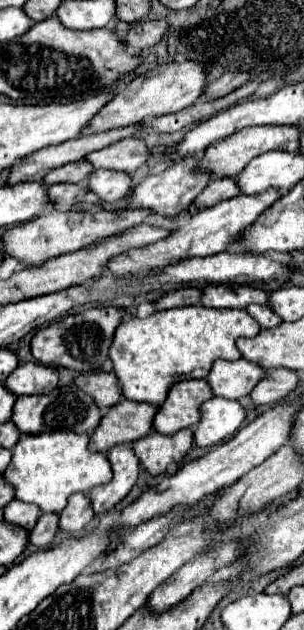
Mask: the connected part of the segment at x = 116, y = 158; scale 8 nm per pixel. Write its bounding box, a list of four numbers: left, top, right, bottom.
[86,137,152,173]

